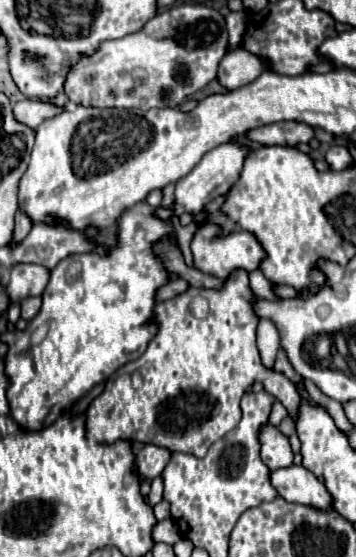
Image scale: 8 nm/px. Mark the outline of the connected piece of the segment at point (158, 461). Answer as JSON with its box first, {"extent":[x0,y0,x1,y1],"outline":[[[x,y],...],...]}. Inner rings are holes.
{"extent":[136,444,172,480],"outline":[[[146,444],[136,454],[136,470],[142,478],[152,480],[152,478],[162,474],[170,456],[172,456],[172,452],[168,448],[162,448],[162,446],[156,446],[156,444]]]}

